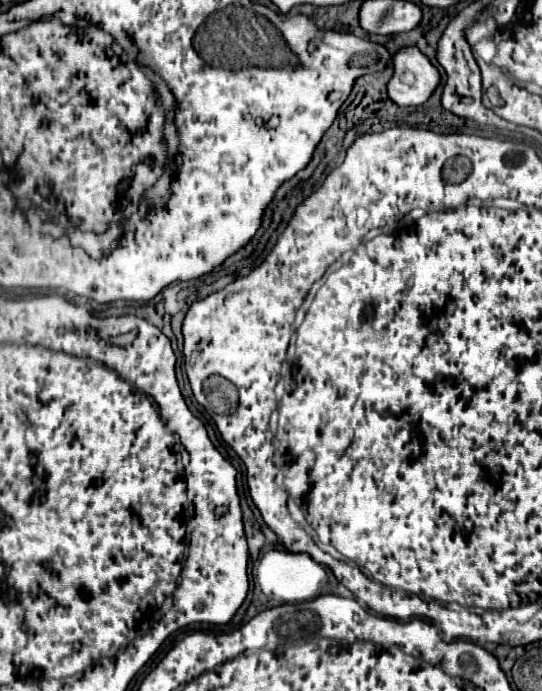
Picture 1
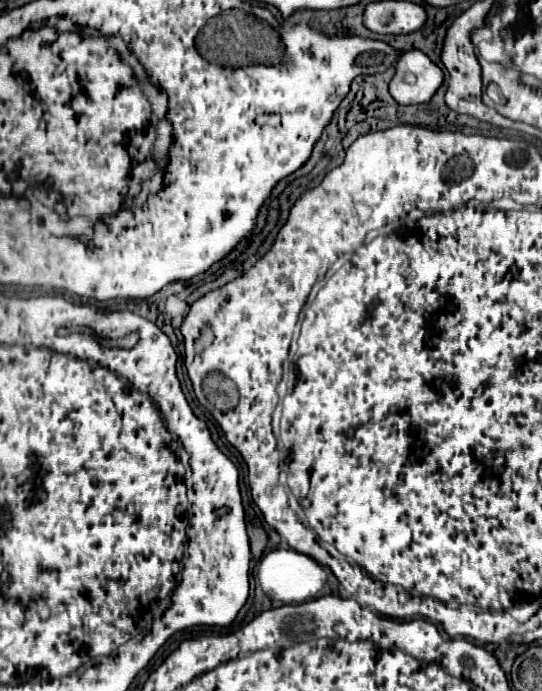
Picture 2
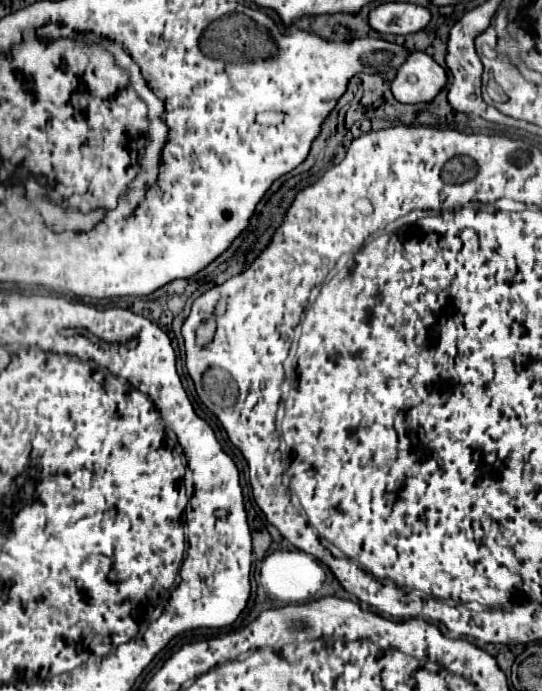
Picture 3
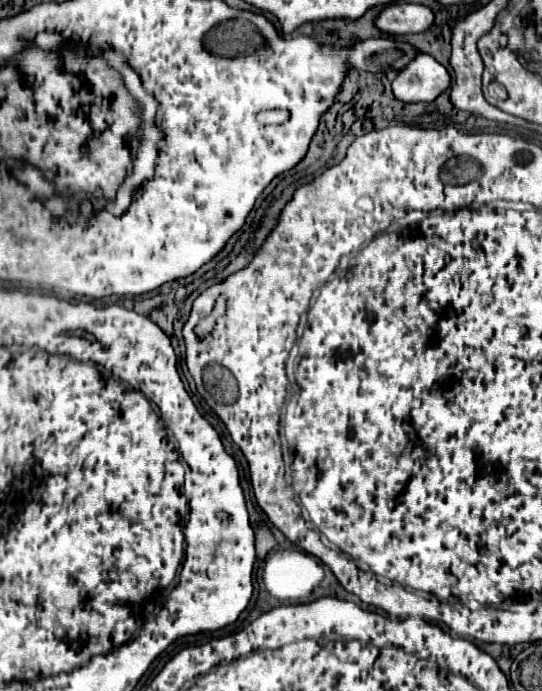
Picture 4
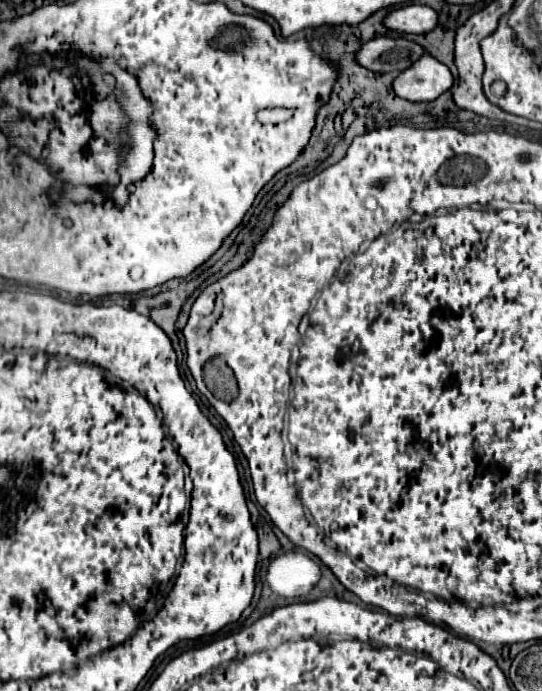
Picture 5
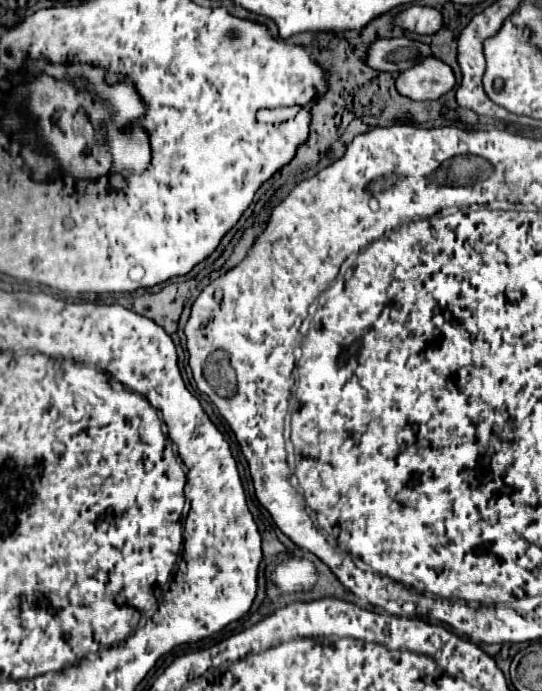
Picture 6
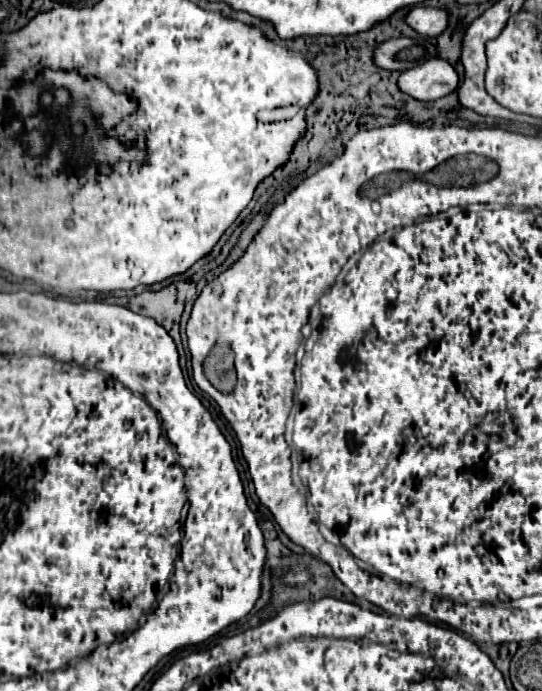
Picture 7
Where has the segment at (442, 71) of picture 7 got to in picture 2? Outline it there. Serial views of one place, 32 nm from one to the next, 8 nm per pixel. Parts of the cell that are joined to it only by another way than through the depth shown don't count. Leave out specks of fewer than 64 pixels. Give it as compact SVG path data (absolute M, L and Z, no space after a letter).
M408 50L396 66L390 94L398 104L424 104L444 84L444 72L420 50Z

